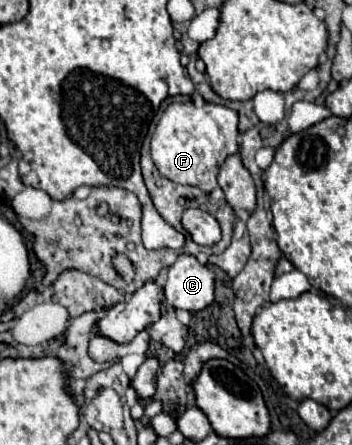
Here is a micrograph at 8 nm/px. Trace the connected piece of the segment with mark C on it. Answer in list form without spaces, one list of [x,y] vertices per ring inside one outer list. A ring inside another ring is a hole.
[[[180,254],[170,266],[164,296],[174,308],[188,312],[204,310],[214,300],[214,272],[200,264],[196,256]]]

